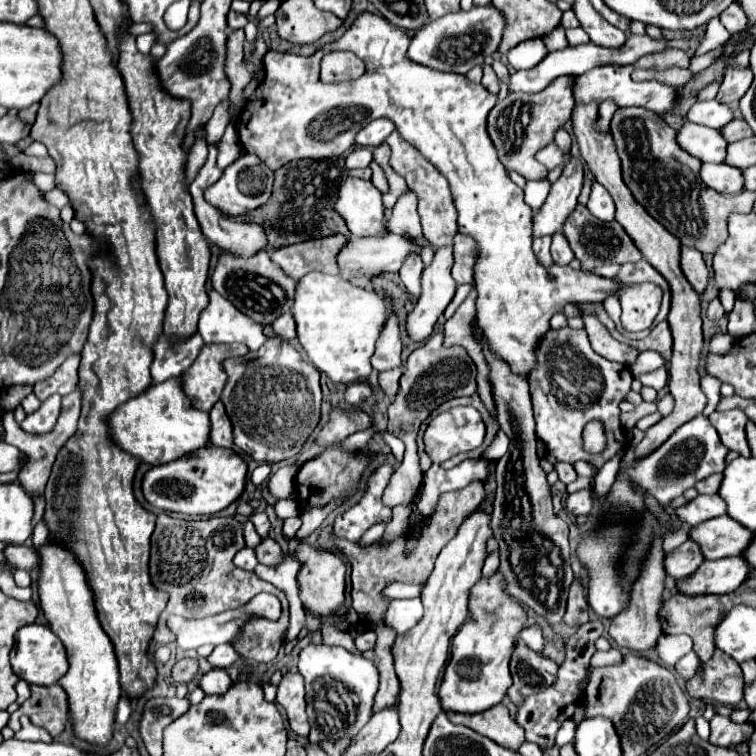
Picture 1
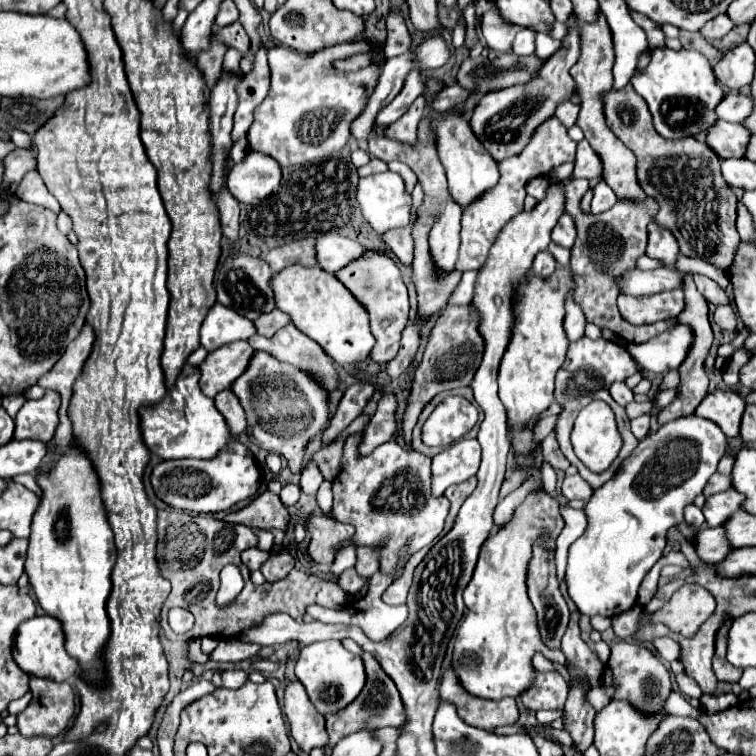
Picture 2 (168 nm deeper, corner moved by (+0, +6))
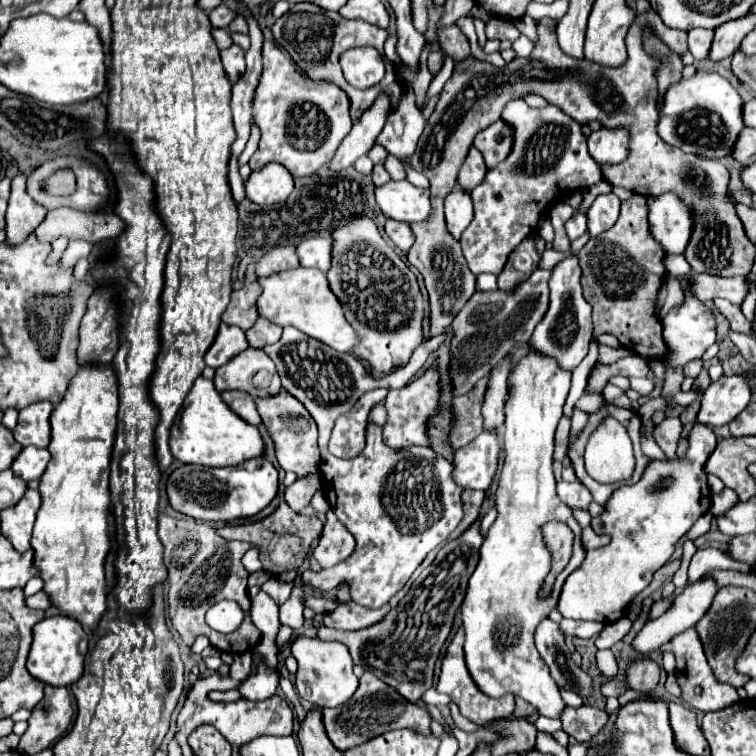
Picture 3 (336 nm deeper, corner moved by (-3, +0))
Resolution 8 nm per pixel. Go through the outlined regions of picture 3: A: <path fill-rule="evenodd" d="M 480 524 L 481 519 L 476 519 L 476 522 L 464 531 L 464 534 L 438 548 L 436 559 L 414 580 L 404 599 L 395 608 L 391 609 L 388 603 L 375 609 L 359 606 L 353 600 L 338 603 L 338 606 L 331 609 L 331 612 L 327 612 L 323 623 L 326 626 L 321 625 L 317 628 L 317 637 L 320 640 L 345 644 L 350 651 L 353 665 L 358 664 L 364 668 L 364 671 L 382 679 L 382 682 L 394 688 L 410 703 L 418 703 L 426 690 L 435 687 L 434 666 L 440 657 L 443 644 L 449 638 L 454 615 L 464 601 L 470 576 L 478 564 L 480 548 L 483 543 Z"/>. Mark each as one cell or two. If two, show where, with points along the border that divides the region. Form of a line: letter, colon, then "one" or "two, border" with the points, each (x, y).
A: two, border (391, 609), (377, 622), (363, 628), (347, 630), (326, 626)

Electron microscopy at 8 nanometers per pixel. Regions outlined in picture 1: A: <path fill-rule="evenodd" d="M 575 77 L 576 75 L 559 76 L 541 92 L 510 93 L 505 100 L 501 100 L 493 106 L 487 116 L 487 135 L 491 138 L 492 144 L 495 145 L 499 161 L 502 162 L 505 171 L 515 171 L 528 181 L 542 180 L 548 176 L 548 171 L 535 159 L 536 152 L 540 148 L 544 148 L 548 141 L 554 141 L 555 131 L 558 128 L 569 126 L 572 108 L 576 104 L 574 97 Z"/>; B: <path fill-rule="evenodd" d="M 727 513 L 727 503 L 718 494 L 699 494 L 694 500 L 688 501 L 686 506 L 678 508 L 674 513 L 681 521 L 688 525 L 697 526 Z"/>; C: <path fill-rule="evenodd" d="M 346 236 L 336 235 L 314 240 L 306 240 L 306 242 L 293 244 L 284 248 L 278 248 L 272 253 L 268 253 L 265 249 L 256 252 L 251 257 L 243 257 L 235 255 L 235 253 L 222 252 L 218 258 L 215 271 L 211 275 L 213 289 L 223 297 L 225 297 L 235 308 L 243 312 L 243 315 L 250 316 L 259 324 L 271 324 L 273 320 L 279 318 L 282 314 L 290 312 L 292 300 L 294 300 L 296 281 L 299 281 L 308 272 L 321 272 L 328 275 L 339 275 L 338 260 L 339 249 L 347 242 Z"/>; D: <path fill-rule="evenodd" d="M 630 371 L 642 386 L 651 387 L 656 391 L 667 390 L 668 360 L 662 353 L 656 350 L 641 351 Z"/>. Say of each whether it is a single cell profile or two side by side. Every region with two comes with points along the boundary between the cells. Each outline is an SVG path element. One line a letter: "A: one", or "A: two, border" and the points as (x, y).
A: one
B: one
C: two, border (270, 253), (270, 259), (295, 281)
D: two, border (667, 367), (658, 367), (634, 376)

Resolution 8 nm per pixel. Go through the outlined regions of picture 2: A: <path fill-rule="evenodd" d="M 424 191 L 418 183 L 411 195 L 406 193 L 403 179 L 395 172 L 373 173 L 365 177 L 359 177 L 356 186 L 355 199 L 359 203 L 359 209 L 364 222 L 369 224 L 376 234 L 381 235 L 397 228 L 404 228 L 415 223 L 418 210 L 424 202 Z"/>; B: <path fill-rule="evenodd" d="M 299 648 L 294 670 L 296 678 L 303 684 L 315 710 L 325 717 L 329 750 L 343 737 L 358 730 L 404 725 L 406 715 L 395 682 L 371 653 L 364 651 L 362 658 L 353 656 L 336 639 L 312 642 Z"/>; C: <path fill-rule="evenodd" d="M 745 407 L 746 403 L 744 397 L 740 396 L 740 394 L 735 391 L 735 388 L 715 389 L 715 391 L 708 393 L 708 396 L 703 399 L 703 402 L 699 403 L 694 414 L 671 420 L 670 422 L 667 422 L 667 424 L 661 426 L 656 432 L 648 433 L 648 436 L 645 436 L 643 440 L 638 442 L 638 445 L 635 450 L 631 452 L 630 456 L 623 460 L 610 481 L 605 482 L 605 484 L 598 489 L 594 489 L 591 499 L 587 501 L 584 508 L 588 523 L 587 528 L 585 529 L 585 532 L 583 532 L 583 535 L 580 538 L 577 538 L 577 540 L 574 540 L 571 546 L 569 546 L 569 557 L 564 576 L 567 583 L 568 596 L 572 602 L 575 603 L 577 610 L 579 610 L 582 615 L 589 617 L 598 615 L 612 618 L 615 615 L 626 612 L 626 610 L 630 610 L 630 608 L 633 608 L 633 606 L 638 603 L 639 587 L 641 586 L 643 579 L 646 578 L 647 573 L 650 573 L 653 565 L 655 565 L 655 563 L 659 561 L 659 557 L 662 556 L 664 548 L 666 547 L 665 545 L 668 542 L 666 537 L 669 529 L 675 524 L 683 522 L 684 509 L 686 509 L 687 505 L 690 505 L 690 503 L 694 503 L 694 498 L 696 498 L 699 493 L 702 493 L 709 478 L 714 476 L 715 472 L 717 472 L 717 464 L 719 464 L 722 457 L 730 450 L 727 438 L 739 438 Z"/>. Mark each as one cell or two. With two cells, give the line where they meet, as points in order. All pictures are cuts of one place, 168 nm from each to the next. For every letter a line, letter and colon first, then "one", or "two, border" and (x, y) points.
A: two, border (411, 195), (411, 207), (409, 209), (409, 221), (411, 223)
B: two, border (362, 658), (366, 674), (364, 686), (348, 705), (324, 716)
C: two, border (694, 414), (696, 413), (701, 417), (710, 419), (727, 437)

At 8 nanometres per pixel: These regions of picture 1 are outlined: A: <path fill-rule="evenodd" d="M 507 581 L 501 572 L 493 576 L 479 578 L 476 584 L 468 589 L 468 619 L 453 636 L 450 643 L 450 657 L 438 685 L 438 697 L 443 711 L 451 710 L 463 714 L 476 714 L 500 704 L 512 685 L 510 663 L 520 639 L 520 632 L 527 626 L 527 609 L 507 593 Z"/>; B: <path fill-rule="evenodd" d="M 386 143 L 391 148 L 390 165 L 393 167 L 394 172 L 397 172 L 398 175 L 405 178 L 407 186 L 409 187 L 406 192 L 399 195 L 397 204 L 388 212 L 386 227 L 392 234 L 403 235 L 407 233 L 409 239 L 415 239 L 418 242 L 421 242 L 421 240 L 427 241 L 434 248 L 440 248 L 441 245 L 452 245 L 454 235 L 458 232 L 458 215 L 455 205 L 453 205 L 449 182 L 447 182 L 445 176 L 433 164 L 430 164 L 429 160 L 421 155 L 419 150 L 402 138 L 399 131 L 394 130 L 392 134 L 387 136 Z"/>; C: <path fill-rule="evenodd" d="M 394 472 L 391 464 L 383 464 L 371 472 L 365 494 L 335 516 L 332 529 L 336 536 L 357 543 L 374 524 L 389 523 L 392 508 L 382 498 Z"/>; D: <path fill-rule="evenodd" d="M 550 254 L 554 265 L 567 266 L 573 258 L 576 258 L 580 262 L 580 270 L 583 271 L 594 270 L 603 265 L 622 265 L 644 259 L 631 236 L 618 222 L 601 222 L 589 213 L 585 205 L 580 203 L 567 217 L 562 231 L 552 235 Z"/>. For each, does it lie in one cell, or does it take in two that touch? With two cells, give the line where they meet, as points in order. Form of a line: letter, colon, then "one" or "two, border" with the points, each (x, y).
A: one
B: two, border (409, 189), (412, 189), (417, 197), (416, 211), (419, 216), (419, 227), (423, 239)
C: one
D: two, border (562, 230), (568, 244), (574, 257)

